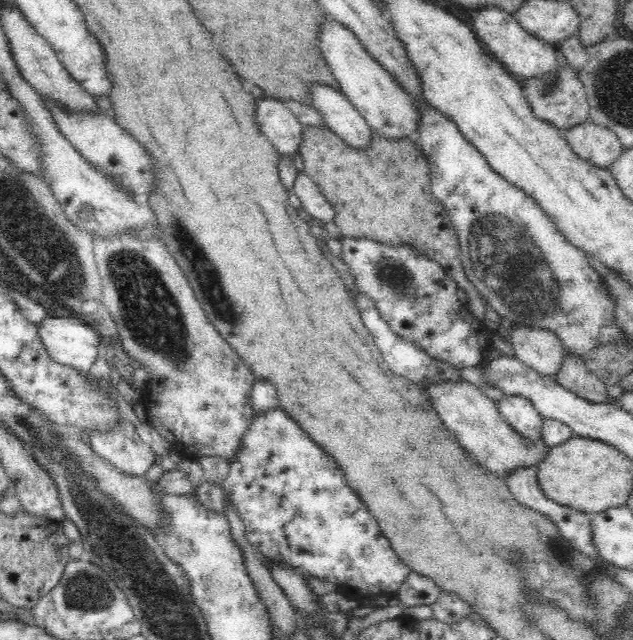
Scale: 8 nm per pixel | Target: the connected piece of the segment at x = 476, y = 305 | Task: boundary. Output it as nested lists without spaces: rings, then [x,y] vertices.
[[[307,126],[302,128],[300,155],[304,164],[304,173],[319,187],[321,194],[335,211],[335,226],[339,227],[341,237],[369,238],[383,244],[408,244],[420,250],[439,267],[445,269],[447,276],[466,293],[468,310],[481,322],[485,316],[486,304],[475,292],[473,284],[465,277],[457,233],[446,208],[433,196],[430,183],[430,166],[422,149],[413,138],[395,138],[389,140],[382,134],[371,134],[371,148],[357,150],[343,142],[332,130],[325,126]]]

